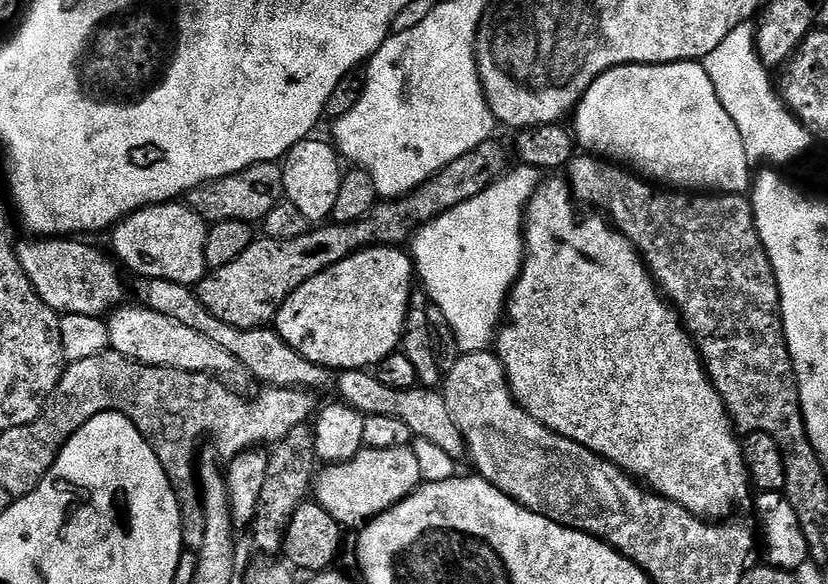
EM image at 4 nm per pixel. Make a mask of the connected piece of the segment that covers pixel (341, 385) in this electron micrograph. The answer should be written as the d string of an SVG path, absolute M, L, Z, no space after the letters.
M344 370L337 376L340 376L336 380L336 388L340 391L339 399L354 410L364 413L365 416L386 414L386 418L398 418L401 422L406 422L406 426L410 426L415 439L439 446L458 462L467 457L468 448L464 444L462 430L454 426L454 418L450 418L450 410L446 410L443 391L423 386L410 390L390 390L390 386L382 386L382 382L378 382L375 375L368 370Z

